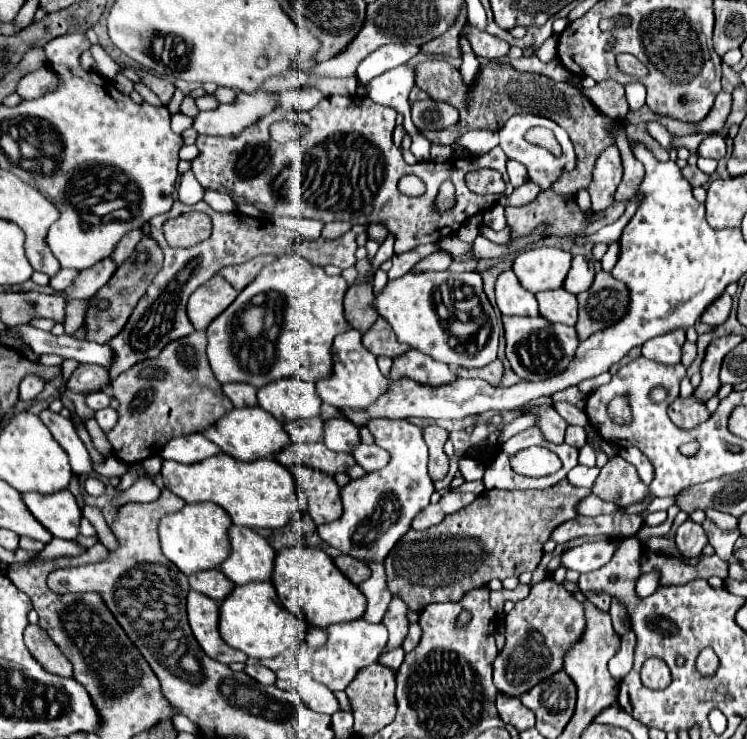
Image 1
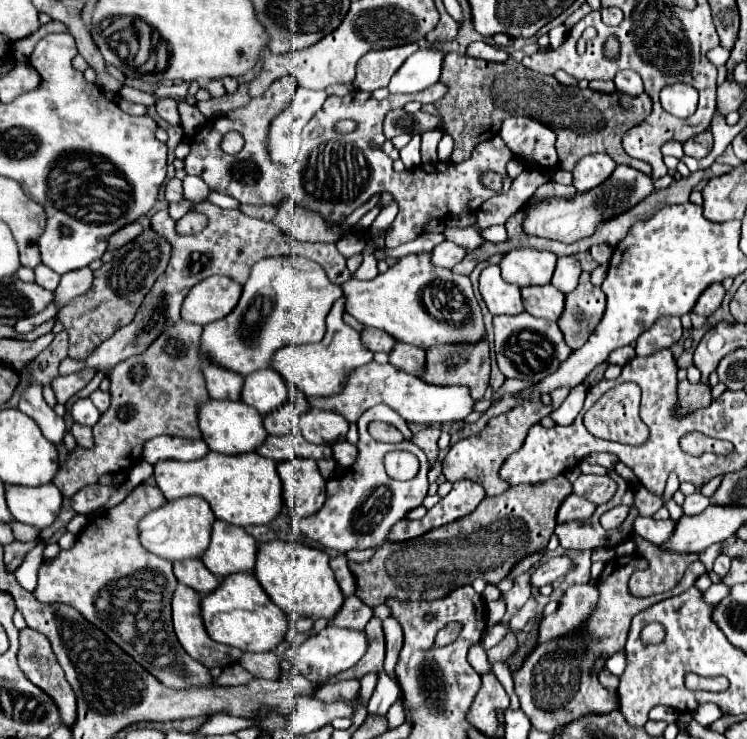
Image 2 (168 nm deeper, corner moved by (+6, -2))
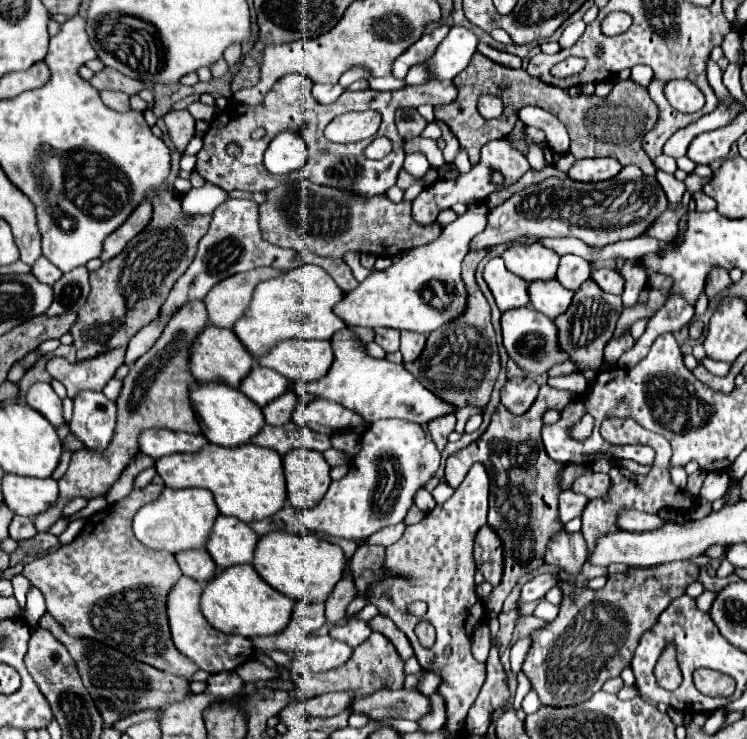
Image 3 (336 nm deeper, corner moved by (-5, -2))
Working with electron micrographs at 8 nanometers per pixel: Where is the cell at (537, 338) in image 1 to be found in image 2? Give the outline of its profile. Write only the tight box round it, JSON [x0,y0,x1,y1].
[493,312,571,382]

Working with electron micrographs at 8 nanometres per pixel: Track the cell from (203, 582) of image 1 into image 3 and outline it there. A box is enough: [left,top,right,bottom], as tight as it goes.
[176,548,218,584]

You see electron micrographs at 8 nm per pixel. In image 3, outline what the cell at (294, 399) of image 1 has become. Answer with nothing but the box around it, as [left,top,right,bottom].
[240,366,288,406]

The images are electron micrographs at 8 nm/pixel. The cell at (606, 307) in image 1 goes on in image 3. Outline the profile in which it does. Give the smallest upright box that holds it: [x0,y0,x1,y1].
[554,278,622,372]

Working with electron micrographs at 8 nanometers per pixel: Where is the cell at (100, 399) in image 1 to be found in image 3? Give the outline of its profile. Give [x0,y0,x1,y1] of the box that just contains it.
[68,390,116,452]

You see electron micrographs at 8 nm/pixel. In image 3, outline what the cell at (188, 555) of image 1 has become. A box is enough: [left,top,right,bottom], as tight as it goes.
[132,486,220,554]

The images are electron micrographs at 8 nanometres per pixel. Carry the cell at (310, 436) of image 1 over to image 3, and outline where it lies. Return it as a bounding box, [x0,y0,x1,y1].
[262,390,300,426]

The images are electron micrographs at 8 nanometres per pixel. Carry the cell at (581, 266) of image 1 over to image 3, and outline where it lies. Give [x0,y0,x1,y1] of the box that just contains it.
[556,254,590,292]

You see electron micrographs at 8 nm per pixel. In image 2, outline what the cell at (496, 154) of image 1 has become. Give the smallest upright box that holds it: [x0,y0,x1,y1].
[185,78,513,248]

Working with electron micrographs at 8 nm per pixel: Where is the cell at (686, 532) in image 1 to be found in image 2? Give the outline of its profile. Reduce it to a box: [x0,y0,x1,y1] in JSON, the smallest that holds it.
[633,516,677,546]

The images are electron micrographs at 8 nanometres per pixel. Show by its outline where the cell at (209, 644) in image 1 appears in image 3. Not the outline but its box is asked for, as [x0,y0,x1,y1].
[168,576,254,674]

